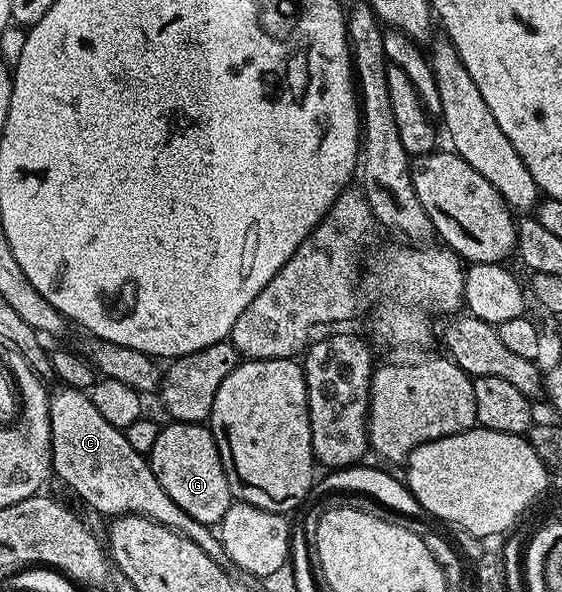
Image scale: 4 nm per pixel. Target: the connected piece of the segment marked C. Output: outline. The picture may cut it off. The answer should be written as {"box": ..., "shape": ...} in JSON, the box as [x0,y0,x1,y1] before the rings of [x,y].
{"box":[50,386,223,561],"shape":[[[59,386],[50,393],[51,467],[89,507],[106,518],[116,516],[148,516],[161,526],[169,526],[185,538],[197,542],[209,558],[222,561],[223,547],[218,535],[208,525],[197,522],[161,490],[161,482],[153,474],[148,457],[129,446],[126,431],[109,426],[93,406],[87,392]]]}

